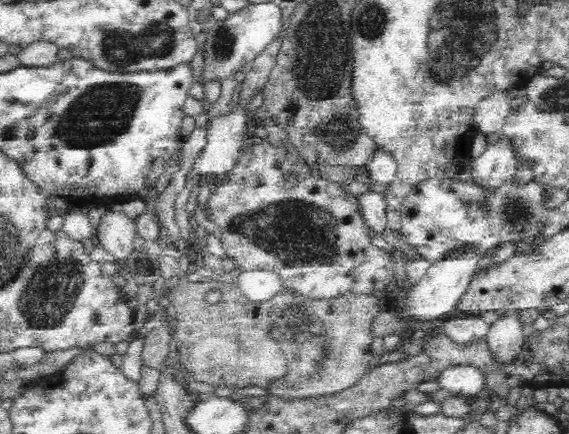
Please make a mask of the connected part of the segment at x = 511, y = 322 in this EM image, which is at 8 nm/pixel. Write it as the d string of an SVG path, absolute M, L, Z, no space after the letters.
M507 312L489 326L485 336L493 363L504 366L512 362L522 350L525 341L523 325L518 320L517 312Z

